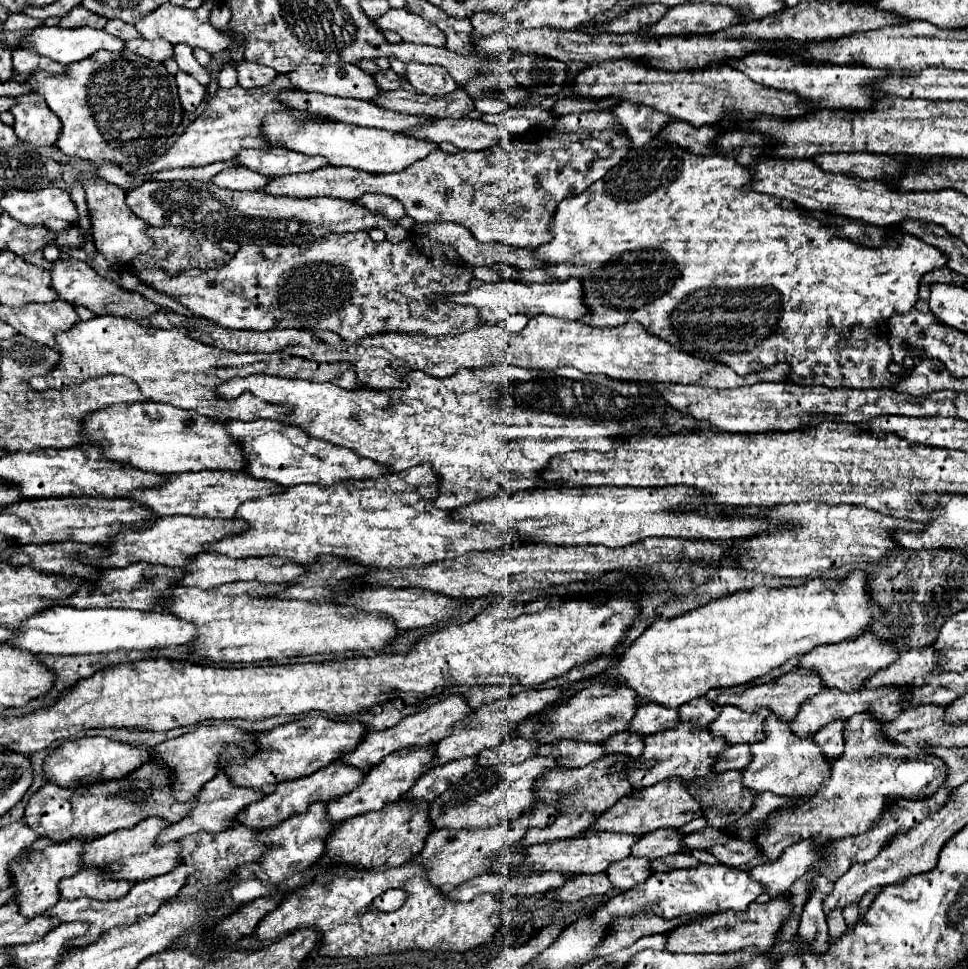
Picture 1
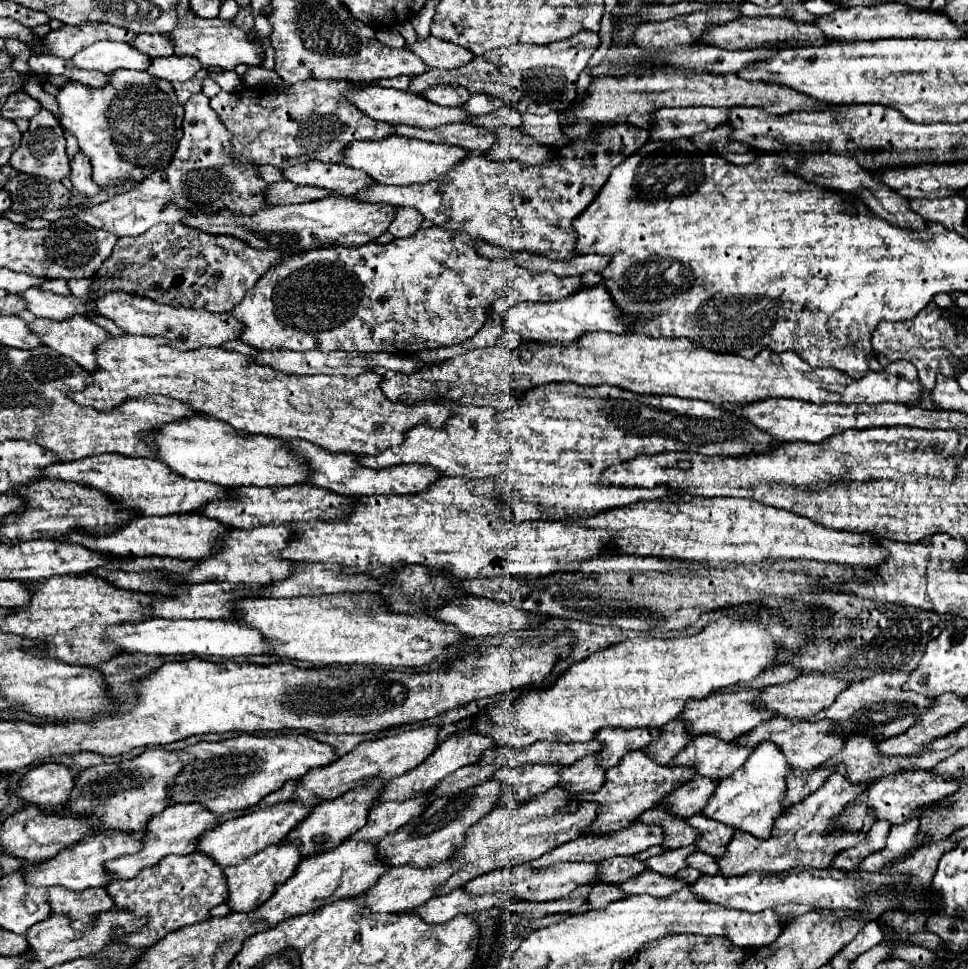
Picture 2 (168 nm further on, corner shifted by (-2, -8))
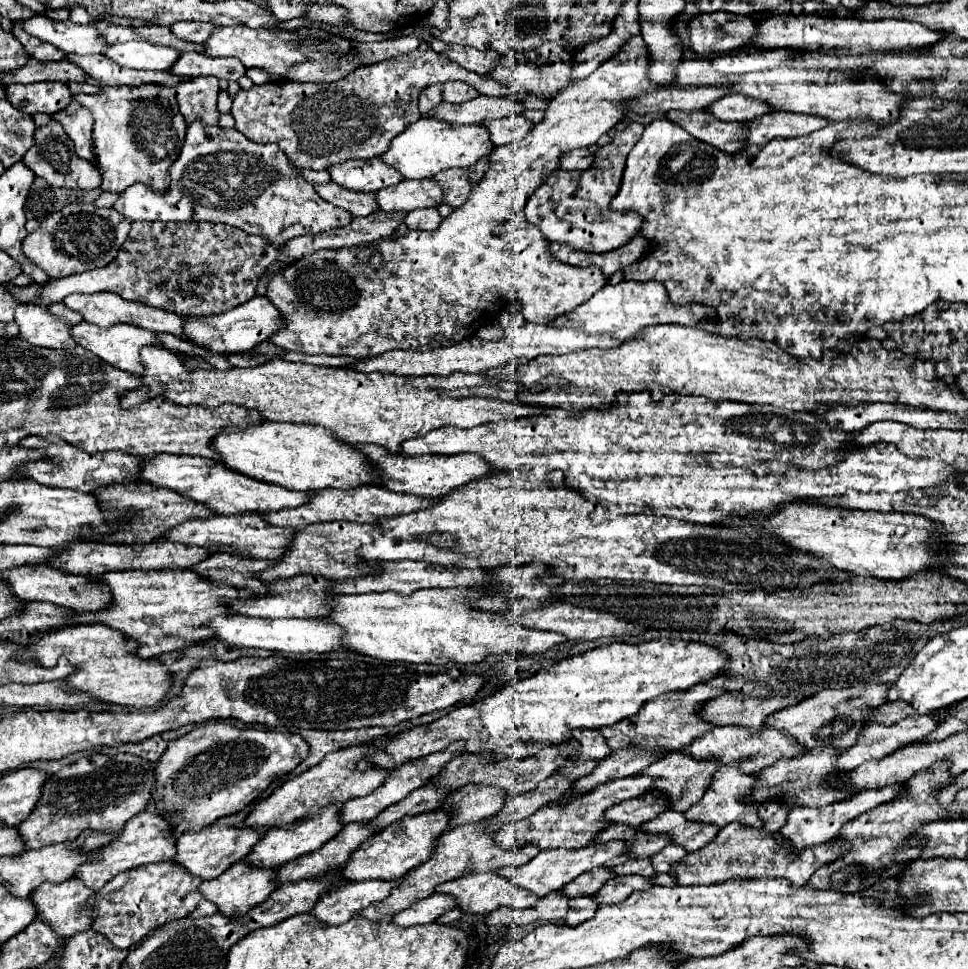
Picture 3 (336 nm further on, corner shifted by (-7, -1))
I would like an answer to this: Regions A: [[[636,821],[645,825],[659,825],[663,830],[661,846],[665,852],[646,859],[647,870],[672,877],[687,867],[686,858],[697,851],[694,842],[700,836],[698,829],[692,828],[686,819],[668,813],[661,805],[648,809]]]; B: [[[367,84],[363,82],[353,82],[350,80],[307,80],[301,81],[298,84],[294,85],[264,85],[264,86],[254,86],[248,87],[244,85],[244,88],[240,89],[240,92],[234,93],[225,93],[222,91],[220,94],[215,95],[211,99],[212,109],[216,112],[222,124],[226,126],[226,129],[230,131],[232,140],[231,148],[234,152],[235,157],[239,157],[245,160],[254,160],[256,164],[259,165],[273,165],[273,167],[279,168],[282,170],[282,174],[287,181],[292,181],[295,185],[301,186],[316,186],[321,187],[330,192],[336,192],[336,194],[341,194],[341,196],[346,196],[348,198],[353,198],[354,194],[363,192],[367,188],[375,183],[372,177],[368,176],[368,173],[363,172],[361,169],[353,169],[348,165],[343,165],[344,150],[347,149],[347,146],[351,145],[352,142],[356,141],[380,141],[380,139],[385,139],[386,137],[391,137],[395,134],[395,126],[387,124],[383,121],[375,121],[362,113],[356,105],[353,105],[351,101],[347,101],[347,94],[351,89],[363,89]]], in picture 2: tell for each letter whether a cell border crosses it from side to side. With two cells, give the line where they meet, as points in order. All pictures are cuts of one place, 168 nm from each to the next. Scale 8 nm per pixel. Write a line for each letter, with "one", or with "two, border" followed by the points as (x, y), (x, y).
A: two, border (693, 844), (673, 848), (665, 852)
B: two, border (341, 163), (339, 161), (323, 162), (312, 159), (299, 164), (288, 165), (282, 170)

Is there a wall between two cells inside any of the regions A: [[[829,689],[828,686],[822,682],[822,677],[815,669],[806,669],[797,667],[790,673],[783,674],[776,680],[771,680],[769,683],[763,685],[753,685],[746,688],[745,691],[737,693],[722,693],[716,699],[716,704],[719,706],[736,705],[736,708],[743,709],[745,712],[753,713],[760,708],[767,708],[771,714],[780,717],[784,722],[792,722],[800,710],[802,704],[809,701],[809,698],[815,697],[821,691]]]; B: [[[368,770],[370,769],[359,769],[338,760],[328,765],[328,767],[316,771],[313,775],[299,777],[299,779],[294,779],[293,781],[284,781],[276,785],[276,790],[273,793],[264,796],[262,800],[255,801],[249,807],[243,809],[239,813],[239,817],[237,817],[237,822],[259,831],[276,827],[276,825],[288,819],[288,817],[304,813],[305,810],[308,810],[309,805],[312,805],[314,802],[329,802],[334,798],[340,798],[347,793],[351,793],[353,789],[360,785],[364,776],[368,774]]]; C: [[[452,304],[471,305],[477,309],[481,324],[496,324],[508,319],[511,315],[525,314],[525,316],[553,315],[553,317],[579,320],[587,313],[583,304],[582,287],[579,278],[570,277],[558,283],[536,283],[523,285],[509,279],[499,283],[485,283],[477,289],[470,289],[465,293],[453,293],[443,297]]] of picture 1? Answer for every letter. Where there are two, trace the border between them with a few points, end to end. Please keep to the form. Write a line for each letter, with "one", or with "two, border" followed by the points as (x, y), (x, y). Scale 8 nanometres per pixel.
A: one
B: one
C: one

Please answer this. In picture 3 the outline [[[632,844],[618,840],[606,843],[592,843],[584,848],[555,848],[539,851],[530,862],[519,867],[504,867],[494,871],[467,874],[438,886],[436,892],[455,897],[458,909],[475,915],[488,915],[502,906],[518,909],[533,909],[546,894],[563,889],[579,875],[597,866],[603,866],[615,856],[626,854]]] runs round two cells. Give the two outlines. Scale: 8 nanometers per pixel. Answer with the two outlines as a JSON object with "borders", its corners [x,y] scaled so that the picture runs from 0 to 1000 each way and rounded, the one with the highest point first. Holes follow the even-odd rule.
{"borders":[[[[638,867],[626,870],[612,870],[603,875],[573,875],[557,878],[557,881],[548,890],[536,895],[521,895],[510,898],[517,904],[528,907],[528,910],[535,912],[545,918],[546,923],[562,926],[572,918],[582,917],[588,910],[594,909],[598,903],[606,901],[617,894],[623,894],[635,883],[647,881],[653,871],[650,868]]],[[[510,899],[476,904],[452,914],[450,921],[466,923],[467,926],[470,926],[473,938],[491,944],[504,944],[509,939],[519,935],[527,935],[535,938],[551,938],[553,933],[560,929],[560,926],[546,923],[542,916],[528,910],[526,906],[517,904]]]]}

